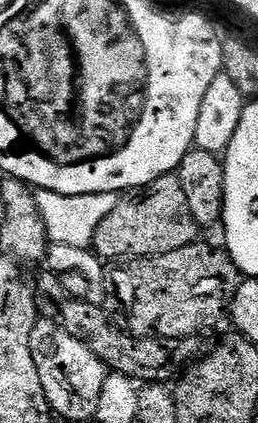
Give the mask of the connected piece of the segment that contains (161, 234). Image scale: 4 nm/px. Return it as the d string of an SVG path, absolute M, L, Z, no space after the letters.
M177 173L165 174L156 181L119 197L116 208L112 208L109 216L104 216L100 228L96 228L92 249L103 260L151 258L190 246L199 241L198 233L198 221L192 216L192 208L188 208L188 200L184 197L184 188L180 185Z

